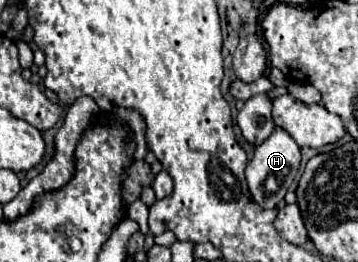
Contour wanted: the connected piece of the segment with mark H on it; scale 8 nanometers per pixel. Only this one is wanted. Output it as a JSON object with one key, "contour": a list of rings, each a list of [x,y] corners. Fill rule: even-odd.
{"contour":[[[276,127],[274,133],[256,147],[254,157],[250,159],[250,163],[246,167],[248,187],[250,187],[256,203],[260,203],[262,207],[274,207],[276,203],[280,203],[284,199],[288,187],[292,185],[292,181],[298,173],[298,167],[300,167],[300,147],[282,127]]]}

